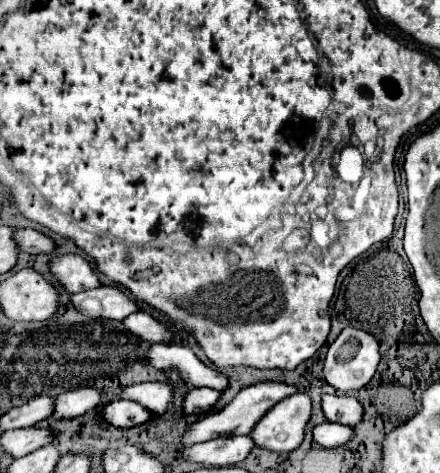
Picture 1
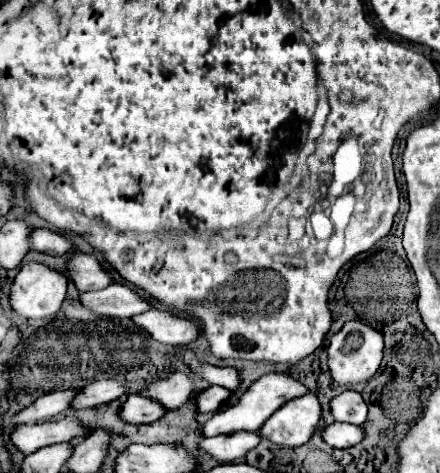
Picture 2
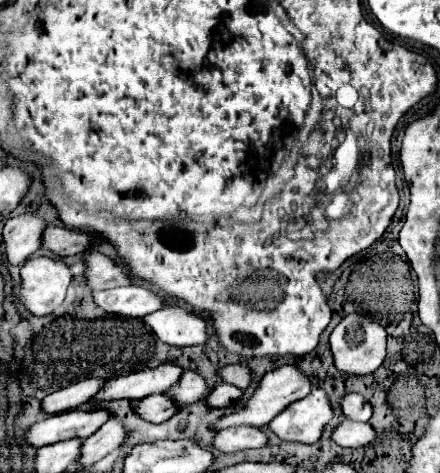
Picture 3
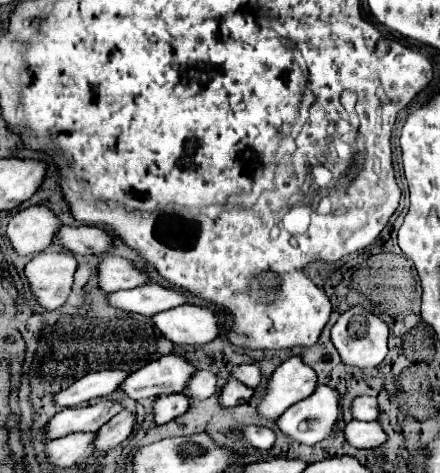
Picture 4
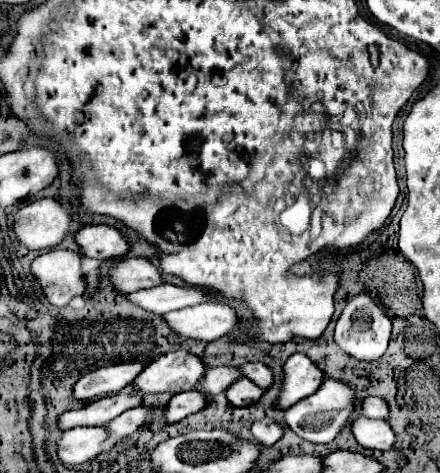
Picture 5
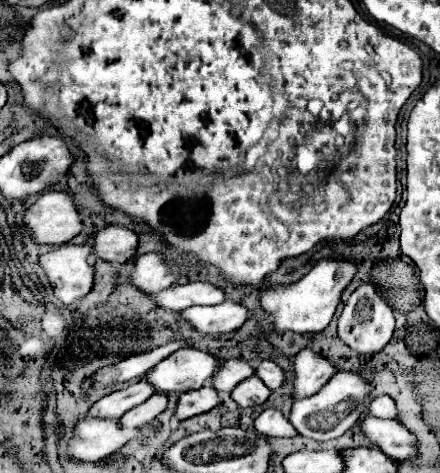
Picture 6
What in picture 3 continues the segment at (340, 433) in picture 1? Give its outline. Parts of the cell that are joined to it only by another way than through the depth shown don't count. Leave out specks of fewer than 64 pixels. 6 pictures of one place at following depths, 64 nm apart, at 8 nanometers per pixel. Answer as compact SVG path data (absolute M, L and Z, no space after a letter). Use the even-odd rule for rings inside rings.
M344 420L334 430L332 440L344 448L364 448L364 444L372 444L372 440L376 440L376 430L368 422Z

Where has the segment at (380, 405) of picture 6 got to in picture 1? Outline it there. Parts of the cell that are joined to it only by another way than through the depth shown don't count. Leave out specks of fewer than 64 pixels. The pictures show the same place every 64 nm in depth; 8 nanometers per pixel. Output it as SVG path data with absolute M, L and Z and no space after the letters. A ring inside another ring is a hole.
M322 396L322 410L330 422L356 426L364 416L364 406L354 396Z

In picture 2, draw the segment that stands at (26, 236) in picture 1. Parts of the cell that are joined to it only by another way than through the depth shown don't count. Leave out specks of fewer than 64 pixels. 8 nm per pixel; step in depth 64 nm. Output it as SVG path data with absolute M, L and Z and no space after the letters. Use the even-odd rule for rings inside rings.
M38 228L32 232L32 248L50 256L64 256L74 250L74 244L58 230Z

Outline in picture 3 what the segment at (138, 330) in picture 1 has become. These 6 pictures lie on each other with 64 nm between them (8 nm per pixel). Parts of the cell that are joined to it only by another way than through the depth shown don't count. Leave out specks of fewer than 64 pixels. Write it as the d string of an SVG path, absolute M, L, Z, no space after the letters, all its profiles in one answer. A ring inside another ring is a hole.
M166 306L144 316L144 322L156 336L170 346L202 346L208 342L206 320L182 306Z

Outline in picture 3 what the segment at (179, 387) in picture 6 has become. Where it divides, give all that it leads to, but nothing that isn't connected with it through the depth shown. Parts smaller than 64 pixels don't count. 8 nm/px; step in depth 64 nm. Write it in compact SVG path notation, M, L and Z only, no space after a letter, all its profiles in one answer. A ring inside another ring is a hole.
M176 362L160 364L160 368L152 368L152 372L136 372L132 376L118 376L110 380L104 390L96 394L96 400L142 400L144 396L162 394L174 388L182 376L184 368Z

